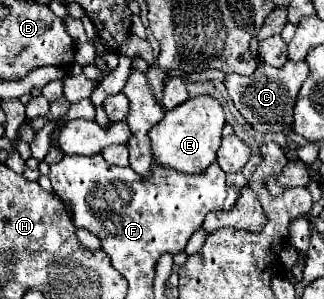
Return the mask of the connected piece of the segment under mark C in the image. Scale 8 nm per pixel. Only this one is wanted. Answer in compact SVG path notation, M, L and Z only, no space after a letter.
M288 60L282 68L258 64L258 68L252 76L228 74L224 84L226 84L228 94L234 100L236 108L240 110L240 114L246 118L246 122L254 130L258 130L258 132L280 132L280 130L284 130L286 124L292 124L292 108L294 108L298 90L302 88L306 76L308 76L308 64L306 62Z

